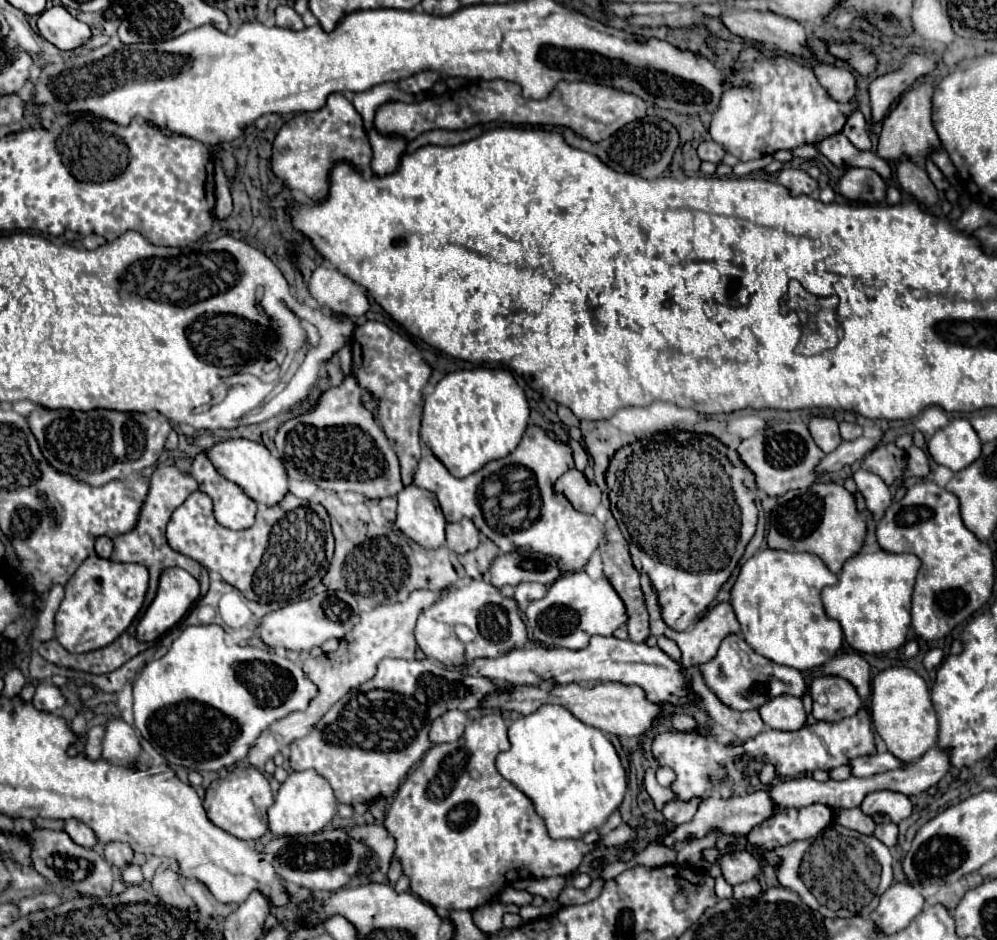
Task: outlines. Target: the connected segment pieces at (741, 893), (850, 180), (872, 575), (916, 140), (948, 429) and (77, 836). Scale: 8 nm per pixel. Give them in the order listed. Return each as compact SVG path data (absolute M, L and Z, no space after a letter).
M757 880L743 882L743 884L735 886L735 898L737 900L741 900L741 898L755 898L759 892L761 892L761 886L759 886Z
M847 168L839 180L839 192L855 202L885 204L887 186L883 178L871 168Z
M885 550L859 552L841 570L839 582L823 590L823 604L845 634L845 640L859 652L879 654L905 644L911 624L911 594L919 572L915 554L893 554Z
M923 82L907 90L897 102L897 106L883 118L883 130L877 146L879 158L895 162L903 154L907 154L909 158L915 158L915 162L923 162L923 156L927 156L933 146L939 146L939 138L931 122L931 94L933 94L933 86L929 82Z
M953 418L927 442L931 458L953 472L967 468L981 454L981 440L965 418Z
M75 818L65 820L63 830L71 836L71 840L73 840L75 844L79 844L79 846L83 846L83 848L93 848L93 846L97 844L97 838L95 838L93 830L91 830L87 824L83 824L83 822L75 820Z

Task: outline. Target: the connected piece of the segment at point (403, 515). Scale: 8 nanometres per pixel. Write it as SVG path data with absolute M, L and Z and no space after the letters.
M405 486L399 494L395 526L419 546L433 550L445 544L445 518L429 490Z

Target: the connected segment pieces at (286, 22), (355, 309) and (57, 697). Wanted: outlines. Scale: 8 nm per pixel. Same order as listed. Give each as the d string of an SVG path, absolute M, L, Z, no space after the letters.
M277 6L275 20L277 20L277 26L283 26L283 28L291 28L291 30L303 30L305 28L301 16L291 6Z
M317 266L309 278L307 290L319 306L331 306L331 310L351 318L359 318L369 310L367 292L333 266Z
M39 684L37 686L35 696L33 696L33 706L37 710L55 712L55 710L63 708L63 704L65 704L65 698L57 686L53 686L53 684Z

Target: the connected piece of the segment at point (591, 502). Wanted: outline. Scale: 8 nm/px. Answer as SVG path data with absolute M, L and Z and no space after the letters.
M577 468L565 472L555 482L555 494L559 494L559 490L567 496L567 500L579 512L591 514L593 508L599 504L599 488L597 488L597 484L589 484L585 474L579 472Z

